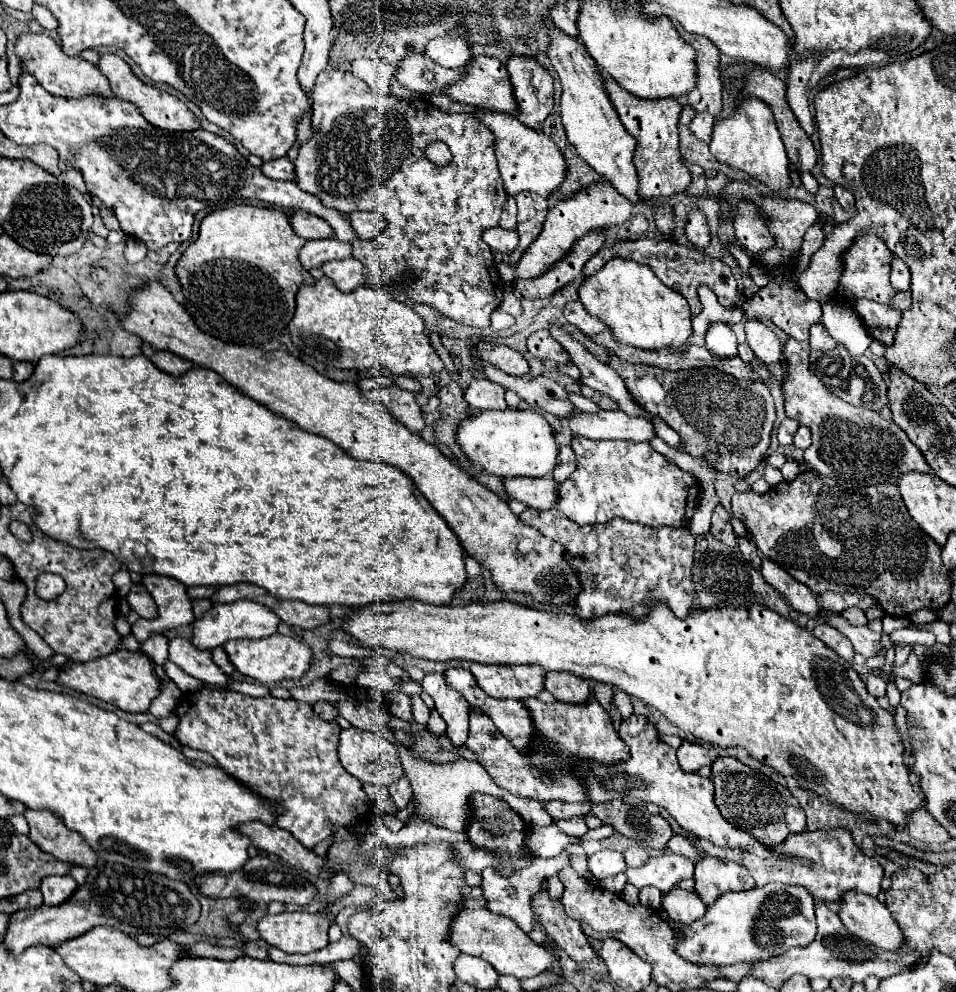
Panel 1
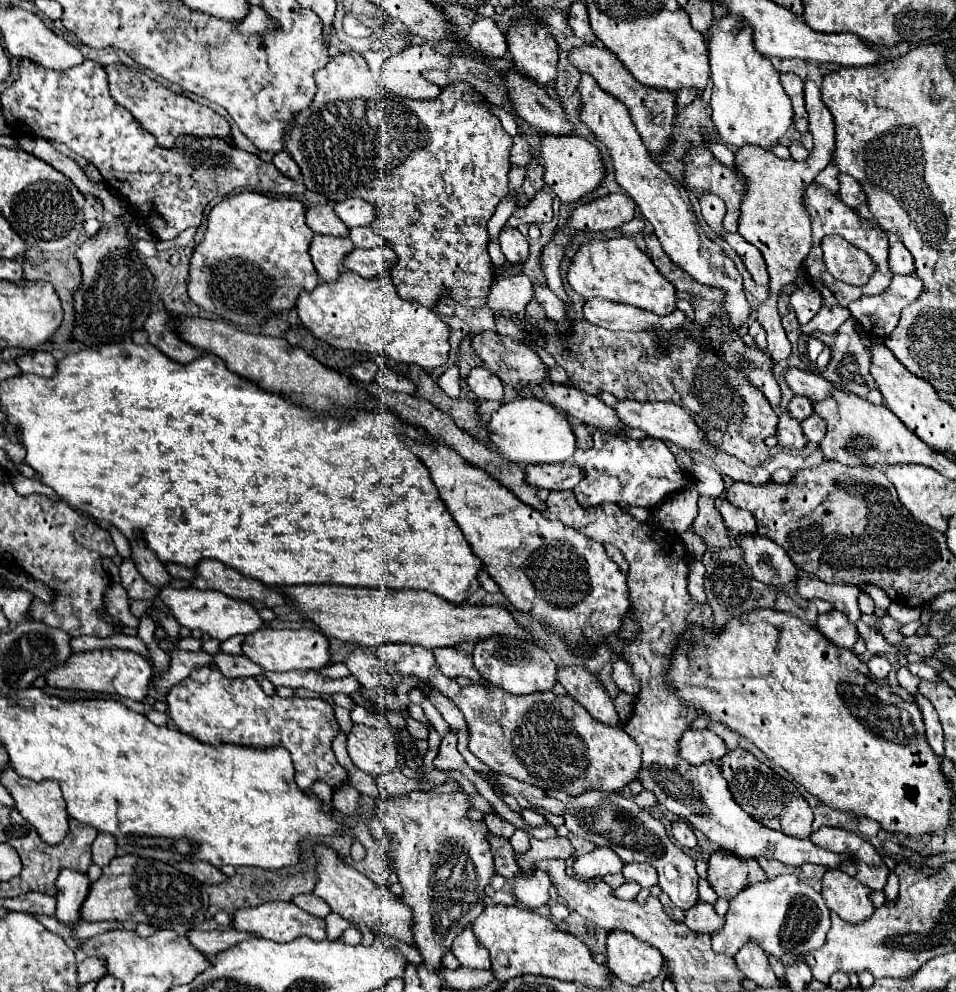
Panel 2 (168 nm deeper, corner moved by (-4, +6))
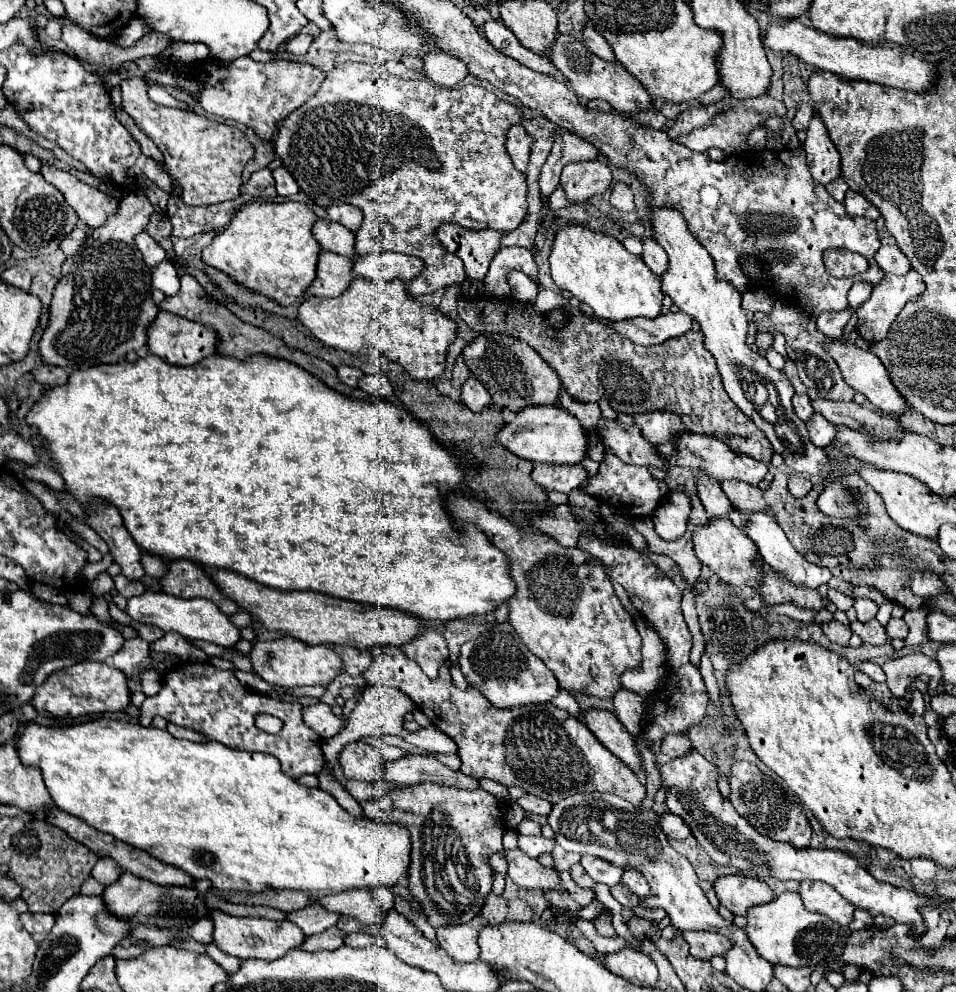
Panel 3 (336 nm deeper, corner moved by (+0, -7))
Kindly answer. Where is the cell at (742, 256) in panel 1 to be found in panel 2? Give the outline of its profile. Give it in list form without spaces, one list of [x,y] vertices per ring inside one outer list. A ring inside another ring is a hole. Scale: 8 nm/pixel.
[[[718,141],[708,143],[708,147],[710,147],[710,151],[714,153],[714,157],[716,157],[722,165],[726,165],[726,167],[734,167],[734,151],[732,151],[730,147],[726,147],[726,145],[718,143]]]

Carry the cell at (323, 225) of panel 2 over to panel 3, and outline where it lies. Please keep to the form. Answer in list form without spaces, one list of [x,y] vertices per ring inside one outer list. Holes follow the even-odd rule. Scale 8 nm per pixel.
[[[328,218],[316,220],[312,234],[322,250],[330,250],[340,256],[354,256],[354,232],[346,230],[342,224],[336,224]]]

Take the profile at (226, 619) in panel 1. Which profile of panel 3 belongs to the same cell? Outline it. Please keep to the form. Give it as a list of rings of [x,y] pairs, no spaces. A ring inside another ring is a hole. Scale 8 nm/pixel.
[[[144,592],[142,596],[136,596],[136,598],[128,600],[126,612],[136,622],[154,624],[154,626],[162,628],[164,632],[178,632],[188,640],[198,638],[198,640],[218,644],[222,648],[234,648],[236,642],[242,638],[240,630],[230,622],[230,618],[224,616],[210,600],[204,600],[204,598],[184,600],[184,598],[178,598],[178,596],[170,596],[166,592]]]

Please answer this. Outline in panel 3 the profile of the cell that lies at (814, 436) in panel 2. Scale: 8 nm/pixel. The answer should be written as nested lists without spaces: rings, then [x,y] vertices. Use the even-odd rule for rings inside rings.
[[[812,414],[812,418],[806,422],[806,428],[808,428],[812,444],[816,444],[820,448],[826,448],[832,442],[834,432],[836,432],[834,424],[824,420],[824,416],[820,416],[820,414]]]

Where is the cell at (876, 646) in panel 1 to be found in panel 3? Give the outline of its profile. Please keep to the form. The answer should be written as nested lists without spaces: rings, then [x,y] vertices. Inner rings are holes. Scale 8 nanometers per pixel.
[[[736,508],[730,512],[730,520],[734,526],[738,528],[746,528],[750,540],[754,540],[754,544],[758,546],[760,556],[764,558],[764,562],[768,562],[772,568],[776,568],[776,572],[784,572],[784,576],[788,576],[788,580],[792,580],[792,584],[802,584],[804,588],[816,588],[824,582],[828,582],[832,578],[832,574],[828,572],[828,568],[820,568],[816,564],[810,564],[804,560],[804,556],[800,556],[794,546],[788,542],[788,538],[784,536],[782,528],[776,524],[776,520],[772,516],[766,514],[752,514],[752,516],[744,516],[740,514]]]

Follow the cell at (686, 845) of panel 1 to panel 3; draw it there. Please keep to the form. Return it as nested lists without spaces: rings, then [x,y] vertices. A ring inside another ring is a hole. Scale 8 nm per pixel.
[[[666,812],[666,814],[662,816],[660,824],[662,824],[662,830],[664,830],[670,838],[674,838],[674,840],[684,840],[684,838],[690,836],[690,828],[684,824],[684,820],[682,820],[680,816],[670,814],[670,812]]]

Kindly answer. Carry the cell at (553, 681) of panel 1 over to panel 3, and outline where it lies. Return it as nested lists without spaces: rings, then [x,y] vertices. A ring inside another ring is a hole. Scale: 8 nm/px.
[[[592,708],[590,712],[584,714],[584,724],[588,730],[614,754],[618,756],[624,764],[628,764],[634,772],[644,770],[642,760],[636,752],[636,742],[634,736],[626,732],[626,728],[620,724],[620,720],[608,712],[608,710],[596,710]]]

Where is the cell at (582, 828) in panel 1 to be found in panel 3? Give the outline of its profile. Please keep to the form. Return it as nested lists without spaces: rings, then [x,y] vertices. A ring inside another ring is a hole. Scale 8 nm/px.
[[[528,794],[528,796],[524,796],[524,798],[518,798],[516,804],[518,804],[520,808],[524,808],[526,812],[540,814],[540,816],[548,816],[548,812],[552,810],[552,804],[548,804],[548,802],[542,800],[542,798],[536,798],[536,796],[532,796],[532,794]]]

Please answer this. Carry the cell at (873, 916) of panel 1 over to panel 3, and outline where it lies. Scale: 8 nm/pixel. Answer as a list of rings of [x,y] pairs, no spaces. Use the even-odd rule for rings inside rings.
[[[802,882],[800,896],[804,900],[806,910],[828,916],[830,920],[834,920],[842,928],[846,928],[854,920],[856,908],[852,908],[852,904],[848,904],[830,884]]]

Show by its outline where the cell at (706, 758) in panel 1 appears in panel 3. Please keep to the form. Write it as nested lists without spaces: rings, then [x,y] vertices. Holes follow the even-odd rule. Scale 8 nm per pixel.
[[[670,734],[662,740],[662,746],[660,746],[662,754],[670,756],[670,758],[684,758],[686,754],[694,752],[694,746],[690,742],[688,736],[684,734]]]

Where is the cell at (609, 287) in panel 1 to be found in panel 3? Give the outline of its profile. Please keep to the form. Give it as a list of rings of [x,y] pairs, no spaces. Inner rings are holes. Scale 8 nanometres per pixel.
[[[568,226],[556,232],[550,254],[552,280],[560,290],[570,292],[580,302],[588,304],[596,318],[630,320],[636,316],[656,318],[662,312],[660,276],[654,274],[642,256],[630,254],[614,236],[592,232],[582,226]]]

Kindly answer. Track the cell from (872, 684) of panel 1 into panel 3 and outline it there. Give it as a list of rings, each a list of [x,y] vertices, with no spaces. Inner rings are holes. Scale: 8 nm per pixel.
[[[862,662],[862,664],[858,664],[858,670],[864,672],[866,676],[870,676],[874,682],[884,682],[886,680],[884,670],[876,662]]]

